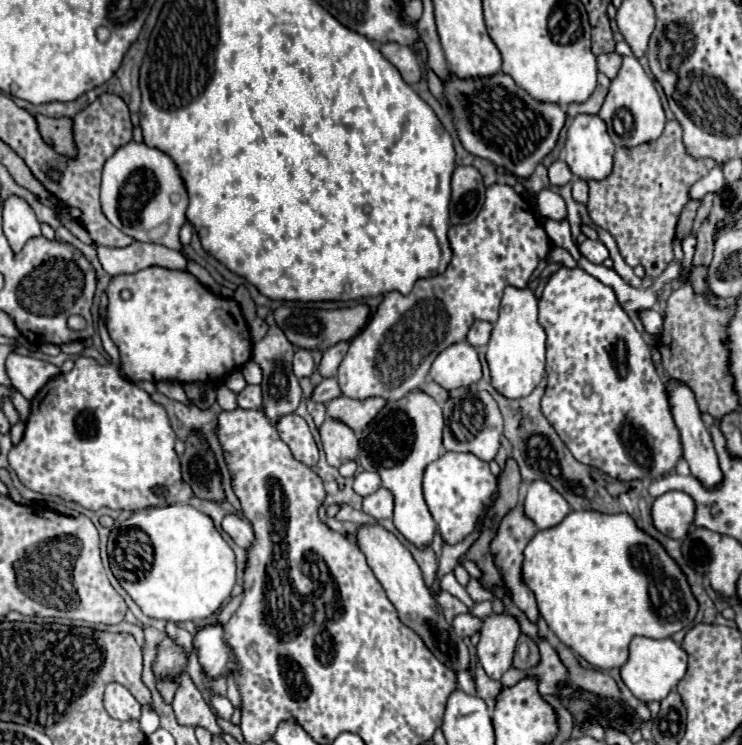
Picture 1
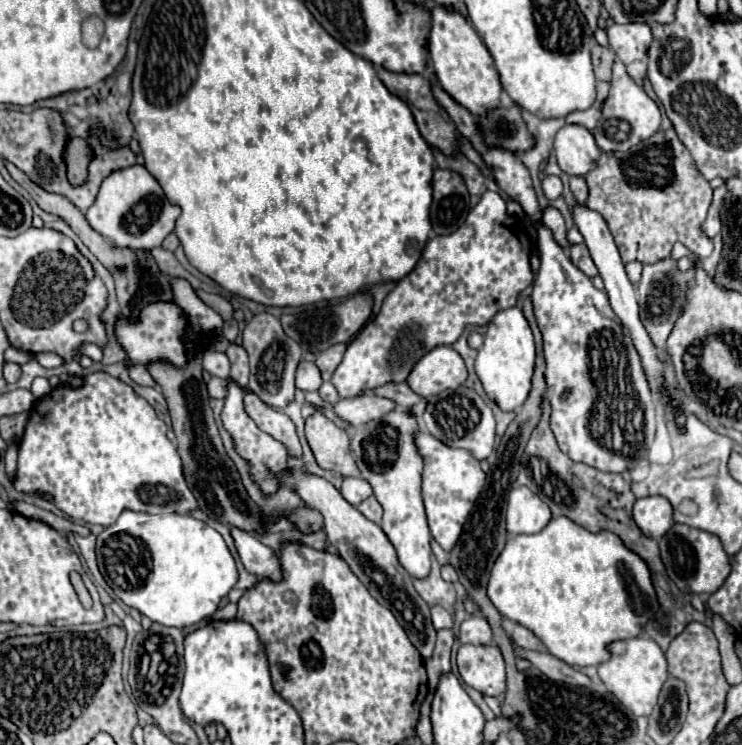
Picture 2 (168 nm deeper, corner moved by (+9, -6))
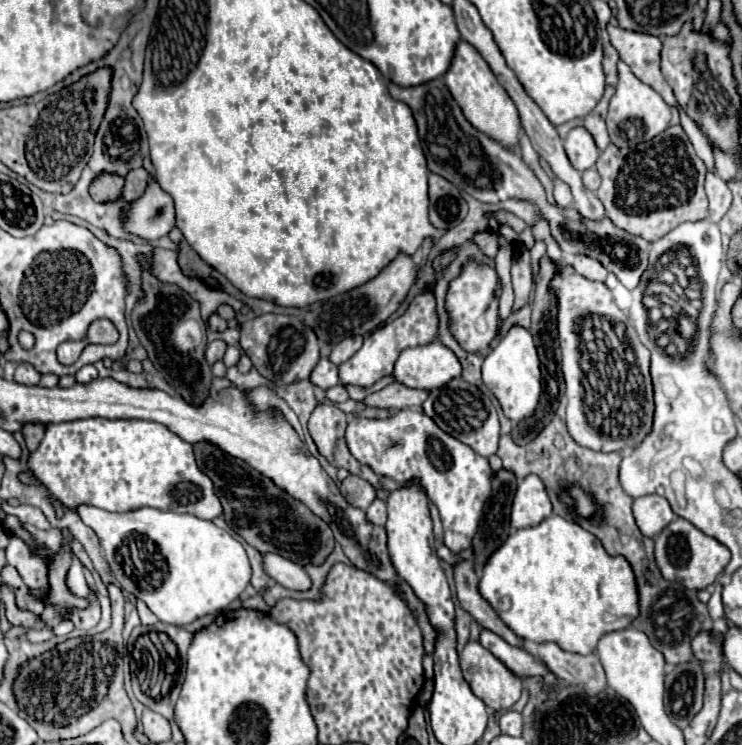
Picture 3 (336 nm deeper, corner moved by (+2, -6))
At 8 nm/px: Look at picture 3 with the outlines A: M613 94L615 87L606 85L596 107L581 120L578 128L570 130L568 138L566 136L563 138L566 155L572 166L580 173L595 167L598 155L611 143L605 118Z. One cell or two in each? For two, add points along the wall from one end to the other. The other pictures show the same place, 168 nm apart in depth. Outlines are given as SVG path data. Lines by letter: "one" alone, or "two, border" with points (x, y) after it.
A: two, border (581, 122), (591, 137), (600, 151)

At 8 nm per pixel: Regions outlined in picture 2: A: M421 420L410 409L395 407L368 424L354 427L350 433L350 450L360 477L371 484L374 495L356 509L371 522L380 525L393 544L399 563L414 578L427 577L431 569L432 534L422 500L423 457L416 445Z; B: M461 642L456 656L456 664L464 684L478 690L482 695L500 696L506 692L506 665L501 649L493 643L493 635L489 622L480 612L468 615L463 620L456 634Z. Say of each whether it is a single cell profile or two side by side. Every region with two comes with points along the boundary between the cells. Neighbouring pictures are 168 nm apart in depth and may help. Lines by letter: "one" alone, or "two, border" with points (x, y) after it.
A: two, border (374, 495), (383, 510), (380, 524)
B: two, border (492, 643), (463, 643), (461, 645)

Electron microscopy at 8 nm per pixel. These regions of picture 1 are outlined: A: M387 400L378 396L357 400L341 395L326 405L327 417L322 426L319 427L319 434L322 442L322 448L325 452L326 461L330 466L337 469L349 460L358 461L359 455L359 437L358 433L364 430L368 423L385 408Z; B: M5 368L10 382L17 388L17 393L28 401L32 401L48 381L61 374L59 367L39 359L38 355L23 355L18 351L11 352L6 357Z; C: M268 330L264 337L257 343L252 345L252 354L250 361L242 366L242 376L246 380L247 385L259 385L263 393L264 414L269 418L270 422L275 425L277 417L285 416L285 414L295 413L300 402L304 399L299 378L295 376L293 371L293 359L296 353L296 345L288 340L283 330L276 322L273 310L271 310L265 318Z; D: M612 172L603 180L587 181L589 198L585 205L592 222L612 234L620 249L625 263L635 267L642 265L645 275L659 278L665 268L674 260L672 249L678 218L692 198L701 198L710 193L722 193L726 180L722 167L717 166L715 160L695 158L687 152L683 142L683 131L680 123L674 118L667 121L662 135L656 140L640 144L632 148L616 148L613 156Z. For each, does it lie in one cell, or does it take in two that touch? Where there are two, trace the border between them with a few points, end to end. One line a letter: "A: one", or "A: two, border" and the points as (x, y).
A: two, border (327, 417), (343, 421), (357, 434)
B: one
C: two, border (251, 358), (261, 370), (259, 385)
D: two, border (716, 164), (693, 186), (693, 193)

